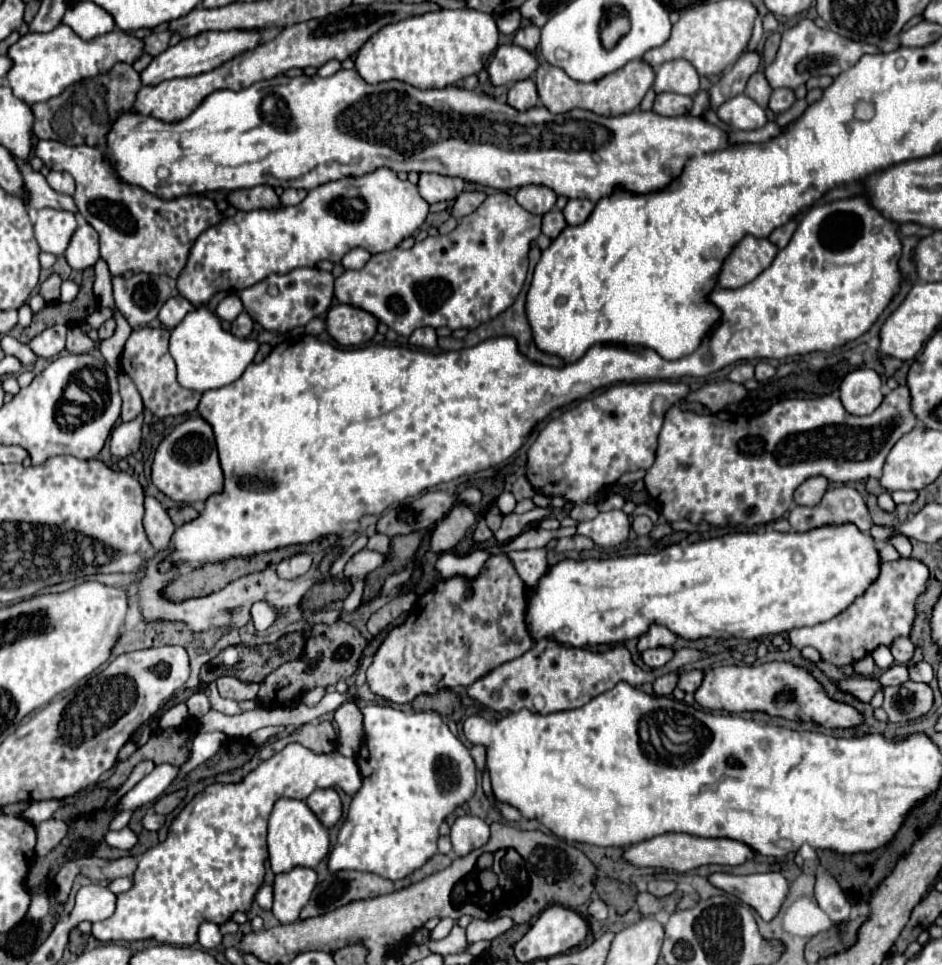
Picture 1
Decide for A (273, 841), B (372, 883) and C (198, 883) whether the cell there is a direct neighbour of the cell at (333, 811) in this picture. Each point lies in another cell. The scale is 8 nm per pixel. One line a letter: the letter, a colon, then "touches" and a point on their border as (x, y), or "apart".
A: touches (315, 814)
B: apart
C: touches (318, 788)

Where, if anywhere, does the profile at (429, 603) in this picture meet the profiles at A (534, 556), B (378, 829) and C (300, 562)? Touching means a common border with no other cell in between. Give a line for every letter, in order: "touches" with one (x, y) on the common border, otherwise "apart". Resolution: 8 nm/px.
A: touches (516, 569)
B: touches (391, 703)
C: apart

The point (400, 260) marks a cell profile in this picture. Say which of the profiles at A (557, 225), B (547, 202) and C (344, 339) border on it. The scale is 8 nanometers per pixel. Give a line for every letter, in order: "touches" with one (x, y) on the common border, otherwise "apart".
A: touches (541, 223)
B: touches (526, 209)
C: touches (359, 308)

